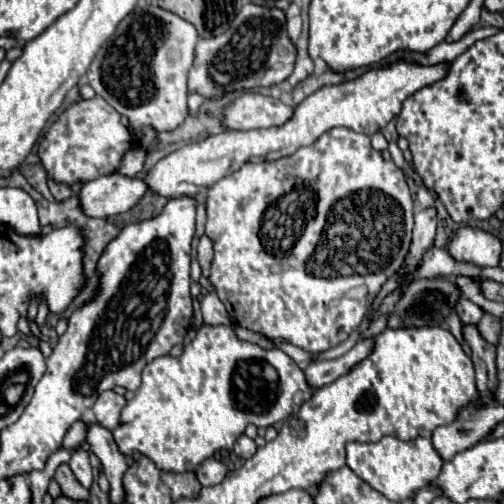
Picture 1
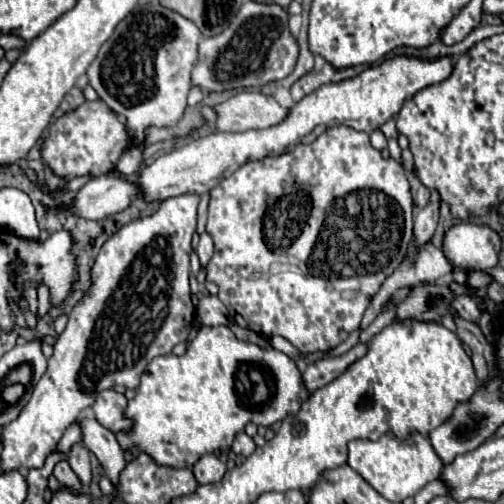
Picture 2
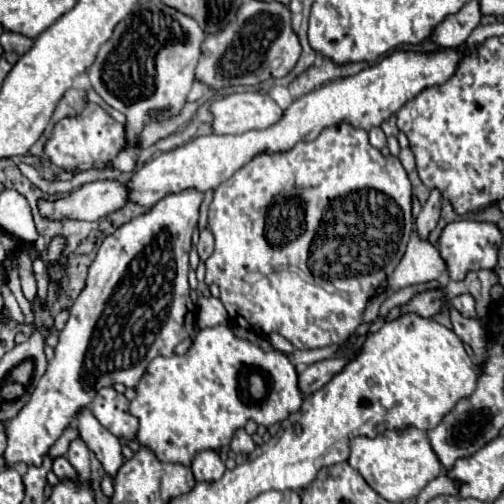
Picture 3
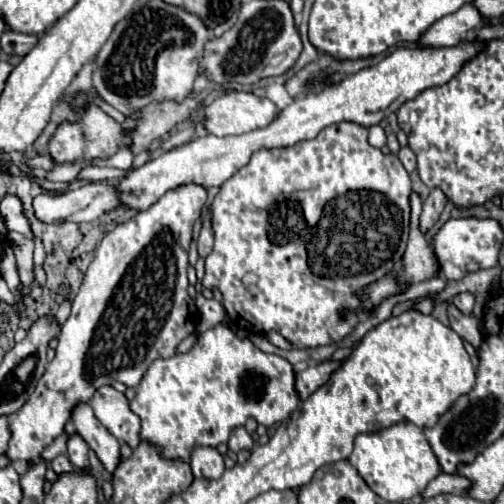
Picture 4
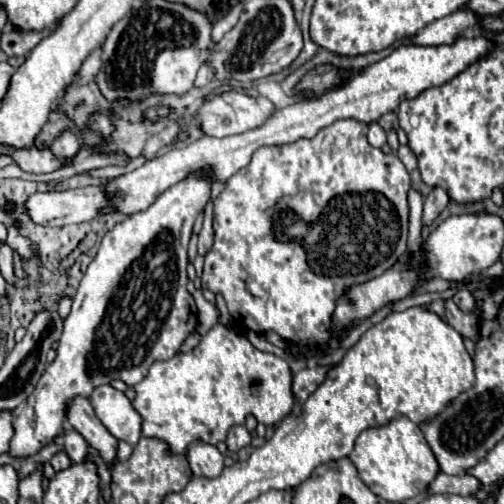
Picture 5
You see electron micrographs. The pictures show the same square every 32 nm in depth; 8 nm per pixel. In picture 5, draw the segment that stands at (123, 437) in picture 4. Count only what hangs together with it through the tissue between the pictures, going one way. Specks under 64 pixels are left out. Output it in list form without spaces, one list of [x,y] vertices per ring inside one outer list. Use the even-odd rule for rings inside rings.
[[[98,386],[90,396],[90,404],[112,436],[128,442],[130,446],[138,444],[142,436],[140,432],[142,418],[132,408],[132,402],[126,398],[124,392],[112,386]]]

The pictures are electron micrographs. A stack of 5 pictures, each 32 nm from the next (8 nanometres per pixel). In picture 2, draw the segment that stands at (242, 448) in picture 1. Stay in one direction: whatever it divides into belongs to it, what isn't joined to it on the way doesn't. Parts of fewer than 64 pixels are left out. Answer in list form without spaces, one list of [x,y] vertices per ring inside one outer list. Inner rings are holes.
[[[240,432],[240,434],[236,436],[234,444],[232,444],[232,452],[234,452],[234,454],[238,454],[238,456],[246,456],[246,458],[248,458],[254,450],[256,450],[254,440],[252,440],[250,436],[246,436],[244,432]]]

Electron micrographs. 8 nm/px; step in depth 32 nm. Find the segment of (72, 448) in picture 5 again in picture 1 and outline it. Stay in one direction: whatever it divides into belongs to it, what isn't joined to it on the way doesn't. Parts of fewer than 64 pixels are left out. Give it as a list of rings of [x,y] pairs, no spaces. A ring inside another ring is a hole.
[[[76,450],[72,454],[72,460],[68,462],[70,470],[74,472],[76,480],[84,486],[84,488],[90,488],[92,484],[92,470],[90,470],[90,462],[88,462],[88,452],[84,450]]]

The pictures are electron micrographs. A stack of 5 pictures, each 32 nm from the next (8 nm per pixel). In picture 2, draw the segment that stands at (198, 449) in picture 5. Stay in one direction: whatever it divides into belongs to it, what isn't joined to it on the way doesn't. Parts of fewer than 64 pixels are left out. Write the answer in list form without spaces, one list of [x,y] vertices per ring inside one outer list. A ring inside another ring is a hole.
[[[214,454],[202,456],[194,466],[194,476],[200,484],[214,484],[220,482],[226,474],[226,464],[220,462]]]

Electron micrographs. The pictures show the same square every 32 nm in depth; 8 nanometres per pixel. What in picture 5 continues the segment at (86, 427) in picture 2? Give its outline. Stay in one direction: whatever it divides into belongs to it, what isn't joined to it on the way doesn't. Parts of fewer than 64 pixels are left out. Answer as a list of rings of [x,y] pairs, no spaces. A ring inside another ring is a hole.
[[[74,398],[72,404],[68,406],[68,422],[102,456],[102,460],[108,464],[108,468],[112,468],[116,464],[118,440],[96,418],[90,400]]]

